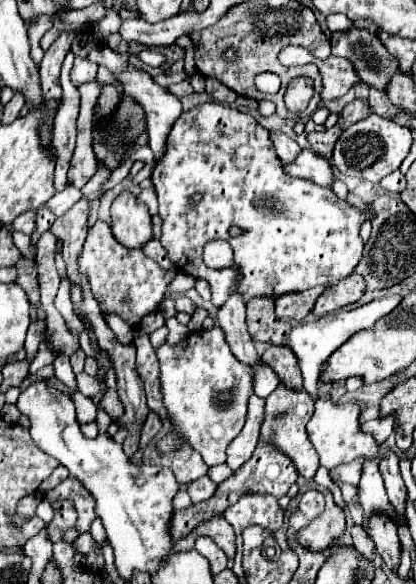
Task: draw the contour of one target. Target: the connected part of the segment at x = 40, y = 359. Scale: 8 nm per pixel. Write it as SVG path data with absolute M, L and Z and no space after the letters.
M42 341L42 343L40 343L40 351L38 351L38 355L36 355L36 359L32 361L32 365L30 365L30 371L36 373L36 371L42 369L44 365L50 365L50 363L54 361L54 357L56 357L56 353L54 353L52 345L50 345L48 341Z

